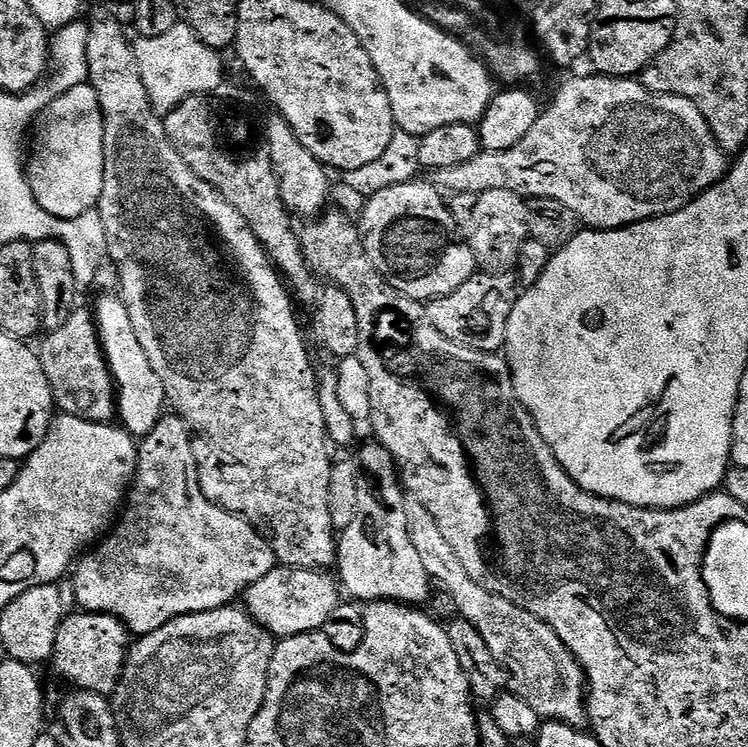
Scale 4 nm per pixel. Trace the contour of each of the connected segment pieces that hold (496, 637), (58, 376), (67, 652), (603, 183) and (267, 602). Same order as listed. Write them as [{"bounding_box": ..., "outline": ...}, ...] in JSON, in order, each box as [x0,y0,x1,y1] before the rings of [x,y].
[{"bounding_box":[410,510,588,728],"outline":[[[416,510],[411,513],[410,538],[414,538],[414,548],[422,557],[422,566],[426,566],[429,577],[436,580],[448,591],[448,596],[452,599],[452,604],[457,608],[459,615],[469,620],[482,638],[486,640],[489,652],[496,659],[497,663],[506,673],[507,679],[512,679],[510,692],[528,703],[537,714],[544,720],[557,720],[574,725],[575,728],[584,728],[588,720],[588,710],[586,707],[586,677],[584,668],[572,656],[572,651],[564,645],[562,638],[546,622],[542,622],[534,614],[530,614],[524,608],[518,607],[514,602],[510,602],[501,596],[495,596],[486,586],[474,582],[470,574],[466,574],[466,566],[458,562],[458,554],[454,554],[450,542],[442,538],[442,530],[438,530],[438,522],[430,518],[430,514],[423,510]]]},{"bounding_box":[38,306,118,424],"outline":[[[84,306],[77,307],[70,318],[53,332],[45,335],[44,345],[38,348],[40,365],[52,387],[52,398],[55,407],[65,416],[77,416],[95,424],[106,424],[115,421],[118,416],[116,402],[116,383],[112,381],[112,372],[108,369],[108,359],[104,357],[104,347],[100,344],[100,329],[96,326],[96,317]]]},{"bounding_box":[51,610,130,697],"outline":[[[76,610],[76,613],[65,615],[58,630],[58,638],[54,642],[51,667],[56,667],[56,672],[73,689],[82,692],[96,692],[100,696],[111,697],[115,692],[120,676],[124,672],[124,664],[128,661],[130,647],[130,633],[124,623],[118,618],[107,616],[101,612],[86,612]]]},{"bounding_box":[431,75,730,230],"outline":[[[591,75],[576,76],[573,80],[566,81],[557,90],[552,105],[549,108],[547,105],[541,111],[538,122],[534,122],[530,134],[526,134],[526,138],[522,138],[522,142],[518,142],[518,146],[501,152],[485,152],[482,150],[477,156],[470,158],[470,162],[462,162],[462,166],[446,166],[446,170],[432,172],[431,183],[441,192],[461,198],[475,198],[486,190],[510,190],[525,198],[562,202],[562,206],[570,206],[570,210],[576,212],[581,225],[592,230],[607,230],[610,228],[625,228],[628,224],[637,224],[643,220],[652,220],[655,216],[664,216],[667,212],[682,210],[691,200],[695,200],[696,197],[702,195],[707,188],[716,185],[728,172],[730,167],[729,157],[714,138],[702,110],[698,110],[698,106],[694,106],[694,102],[690,102],[681,96],[661,96],[658,92],[651,92],[636,78]]]},{"bounding_box":[243,566,342,638],"outline":[[[277,566],[270,574],[266,574],[266,578],[258,578],[254,586],[244,591],[243,607],[249,616],[253,616],[276,638],[321,631],[327,621],[336,615],[342,604],[341,589],[337,581],[333,577],[332,581],[328,575],[327,571],[315,568]]]}]

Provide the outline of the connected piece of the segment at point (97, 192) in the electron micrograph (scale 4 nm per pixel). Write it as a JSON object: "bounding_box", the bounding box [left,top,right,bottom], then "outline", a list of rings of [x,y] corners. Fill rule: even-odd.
{"bounding_box":[26,83,104,220],"outline":[[[87,83],[74,86],[74,90],[66,90],[43,113],[40,133],[32,144],[32,157],[26,160],[26,175],[28,185],[35,200],[47,213],[54,214],[62,220],[75,220],[82,213],[93,211],[98,205],[102,194],[104,181],[104,114],[98,100],[98,94]]]}

